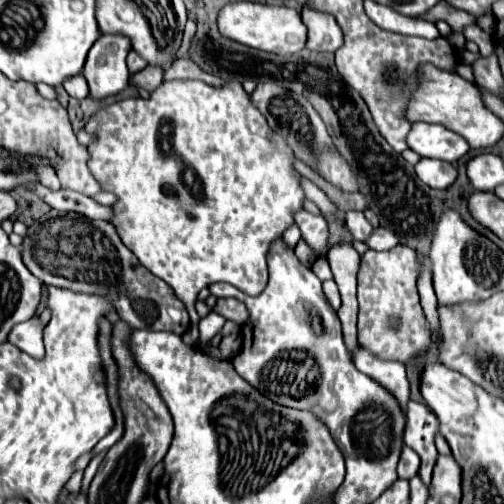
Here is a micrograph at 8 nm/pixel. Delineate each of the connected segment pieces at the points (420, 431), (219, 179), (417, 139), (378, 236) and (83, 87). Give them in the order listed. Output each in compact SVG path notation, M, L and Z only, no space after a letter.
M410 400L406 426L404 426L404 444L408 444L414 452L418 452L422 460L418 476L426 486L430 484L432 468L438 458L438 452L434 446L436 432L438 432L438 418L434 416L434 412L428 406Z
M202 80L166 82L158 90L154 90L148 100L142 100L142 98L132 100L130 98L130 100L122 100L120 104L110 104L110 106L98 110L86 122L84 130L88 130L88 134L96 136L96 140L88 144L88 154L90 154L88 170L92 170L92 176L96 178L96 182L100 182L102 190L112 192L118 198L112 204L112 218L108 222L112 226L116 226L116 232L120 234L120 240L124 242L124 246L132 254L136 254L140 264L144 268L148 268L154 276L164 280L168 286L172 286L176 296L184 302L192 323L198 324L201 320L195 309L196 294L202 288L210 286L210 284L216 282L230 283L232 286L236 286L238 290L242 290L244 294L248 294L248 296L256 296L256 294L260 294L264 290L264 286L266 286L266 252L268 252L268 246L272 244L272 240L280 238L282 232L294 222L292 212L302 208L304 192L302 192L302 188L298 184L298 176L296 176L296 170L292 166L294 154L292 154L290 146L284 142L284 138L280 134L270 130L266 118L252 104L250 96L244 92L244 88L242 88L242 84L238 80L230 80L224 88L212 88Z
M416 122L408 134L408 148L414 150L420 158L436 158L442 162L456 162L464 156L470 146L456 132L440 124Z
M376 228L376 230L372 230L372 234L364 240L364 244L366 244L370 250L390 250L392 246L398 244L398 238L396 238L396 234L392 234L392 232L386 230L386 228Z
M78 74L76 78L68 78L64 80L64 90L72 96L72 98L86 98L88 96L88 84L86 84L86 78L82 74Z

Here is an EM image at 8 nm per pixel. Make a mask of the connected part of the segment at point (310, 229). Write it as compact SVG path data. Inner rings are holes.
M300 210L300 214L296 214L296 224L302 230L302 238L312 246L314 254L318 258L326 258L326 254L328 254L328 250L326 250L328 226L326 226L324 216L320 216L320 214L316 216L306 210Z

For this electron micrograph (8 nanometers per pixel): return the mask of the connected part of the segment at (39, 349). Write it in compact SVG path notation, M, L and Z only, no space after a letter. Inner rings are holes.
M38 316L14 326L8 340L36 359L41 359L45 354L44 344L42 344L42 324Z

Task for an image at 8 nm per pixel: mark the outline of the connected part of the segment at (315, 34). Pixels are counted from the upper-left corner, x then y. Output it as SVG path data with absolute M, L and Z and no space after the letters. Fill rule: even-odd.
M308 4L302 6L304 26L308 28L308 42L306 48L316 52L336 52L342 46L342 30L332 18L332 14L318 12Z

